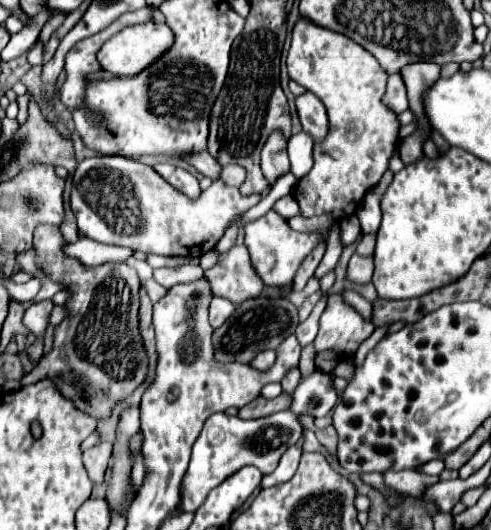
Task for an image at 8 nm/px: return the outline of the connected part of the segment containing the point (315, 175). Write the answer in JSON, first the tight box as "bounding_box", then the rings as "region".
{"bounding_box":[286,18,400,218],"region":[[[300,18],[294,24],[286,66],[288,76],[316,94],[328,114],[328,134],[322,142],[314,142],[314,166],[298,180],[292,192],[300,206],[300,216],[330,214],[348,218],[356,212],[364,194],[380,182],[398,144],[400,126],[396,114],[380,104],[388,74],[360,44],[308,18]]]}

